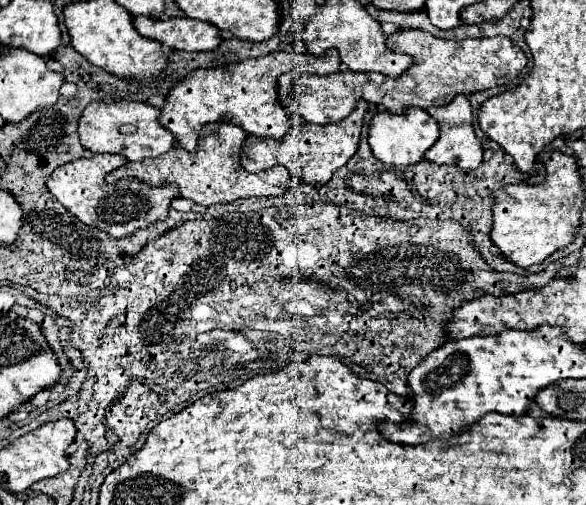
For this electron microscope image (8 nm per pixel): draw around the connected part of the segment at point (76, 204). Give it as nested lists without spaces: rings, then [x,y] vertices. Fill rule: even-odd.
[[[94,154],[90,158],[80,158],[56,168],[48,176],[46,186],[52,192],[52,196],[86,226],[100,228],[102,232],[114,238],[132,236],[136,230],[142,230],[154,222],[166,220],[170,202],[178,198],[180,192],[176,186],[150,186],[134,178],[122,178],[114,184],[108,184],[104,176],[124,164],[126,164],[124,156]]]

